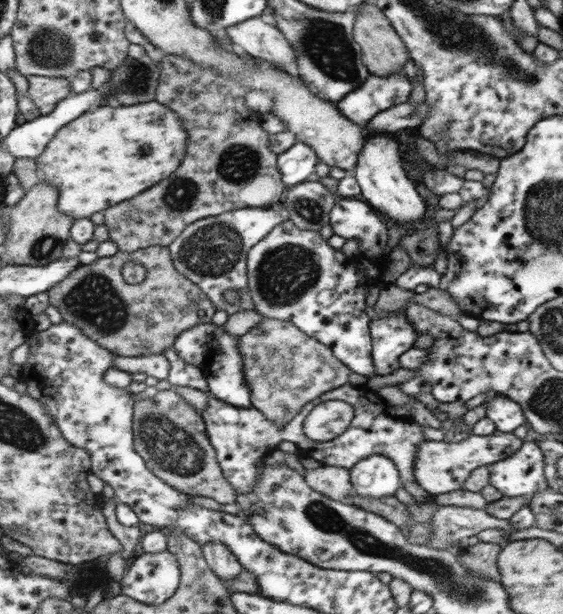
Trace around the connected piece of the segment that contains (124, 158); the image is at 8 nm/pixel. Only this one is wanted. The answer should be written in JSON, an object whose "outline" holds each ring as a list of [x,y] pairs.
{"outline":[[[150,101],[132,107],[100,107],[62,127],[62,135],[58,135],[58,139],[46,147],[46,155],[38,159],[38,169],[50,179],[50,183],[54,183],[54,187],[62,187],[62,212],[72,215],[74,220],[90,218],[116,203],[129,201],[154,183],[166,179],[176,167],[181,167],[180,161],[184,161],[187,155],[187,145],[189,133],[184,133],[180,119],[176,119],[176,113],[168,105]]]}

